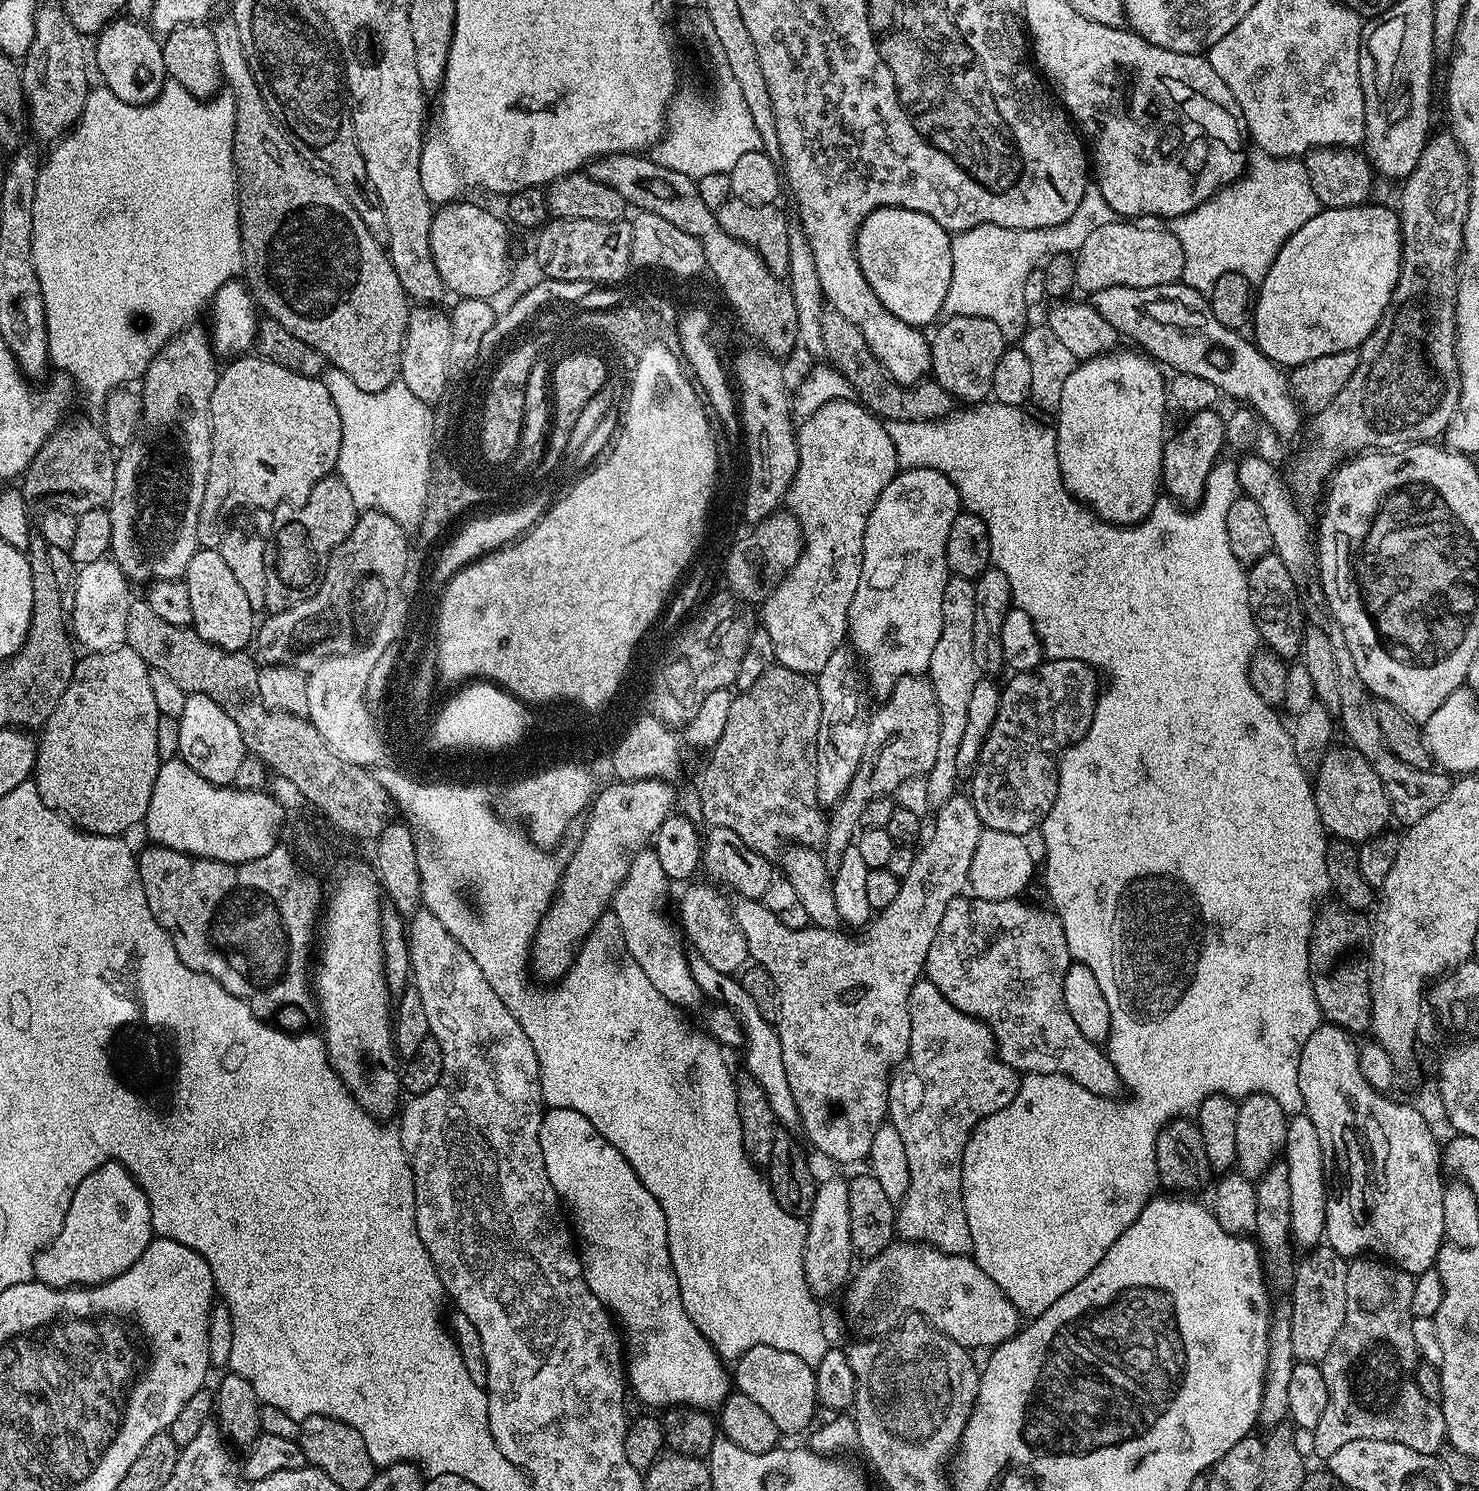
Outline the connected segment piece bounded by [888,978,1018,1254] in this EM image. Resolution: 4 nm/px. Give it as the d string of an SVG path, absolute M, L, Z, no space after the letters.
M928 979L916 981L908 1013L908 1054L888 1090L890 1124L892 1120L891 1127L906 1146L910 1170L908 1192L898 1208L898 1228L905 1237L964 1254L972 1247L962 1190L964 1147L976 1125L1008 1103L1018 1087L1018 1076L994 1054L988 1029L954 1007Z

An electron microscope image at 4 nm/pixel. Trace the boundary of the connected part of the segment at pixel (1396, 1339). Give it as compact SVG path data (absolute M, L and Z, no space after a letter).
M1384 1258L1348 1260L1344 1321L1320 1364L1328 1387L1328 1401L1326 1410L1322 1410L1322 1418L1318 1418L1318 1436L1314 1436L1314 1452L1317 1457L1327 1458L1334 1454L1334 1450L1342 1450L1346 1442L1356 1444L1360 1440L1401 1444L1410 1446L1410 1450L1433 1454L1445 1447L1444 1419L1439 1403L1426 1395L1417 1381L1415 1384L1408 1380L1408 1352L1411 1353L1414 1349L1410 1298L1413 1297L1416 1285L1416 1276L1408 1280L1411 1274Z

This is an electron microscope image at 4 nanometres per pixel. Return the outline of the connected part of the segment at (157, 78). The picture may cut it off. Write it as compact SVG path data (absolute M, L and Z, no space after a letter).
M117 18L104 25L98 36L100 41L96 44L96 64L100 67L101 78L104 79L101 80L103 87L110 89L122 102L141 106L155 101L166 83L161 41L144 27L143 23L130 18Z

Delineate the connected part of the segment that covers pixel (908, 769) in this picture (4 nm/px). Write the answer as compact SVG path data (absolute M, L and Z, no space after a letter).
M905 677L885 700L888 701L868 720L868 741L860 769L856 771L846 797L837 809L839 812L832 826L829 830L827 827L828 848L833 854L843 852L857 835L861 827L860 819L868 808L871 796L892 792L903 780L926 774L938 752L940 715L937 714L936 699L928 681L921 677Z

